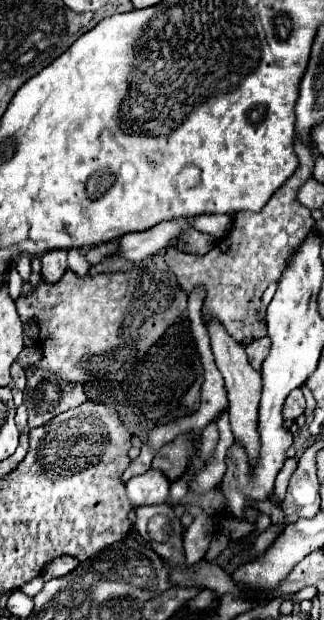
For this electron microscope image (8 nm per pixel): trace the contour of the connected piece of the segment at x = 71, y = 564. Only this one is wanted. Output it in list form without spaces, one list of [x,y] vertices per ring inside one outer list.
[[[64,555],[64,557],[58,557],[58,559],[50,561],[50,563],[44,567],[42,577],[44,577],[44,581],[54,579],[54,577],[64,577],[64,575],[72,573],[72,569],[76,569],[78,565],[80,565],[80,561],[76,561],[76,559],[68,557],[68,555]]]

